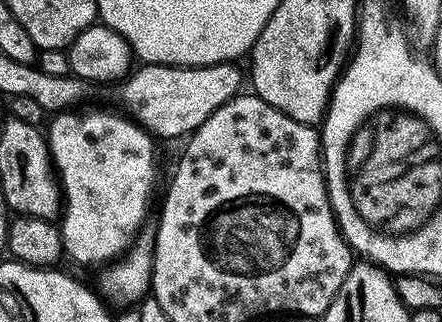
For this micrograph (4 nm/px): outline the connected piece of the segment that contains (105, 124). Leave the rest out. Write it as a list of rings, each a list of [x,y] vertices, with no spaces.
[[[64,110],[54,117],[51,129],[45,132],[46,146],[50,151],[50,159],[57,173],[57,179],[62,189],[62,199],[65,203],[61,211],[61,231],[63,233],[63,251],[66,259],[72,260],[75,264],[84,264],[85,267],[91,268],[94,264],[100,266],[110,265],[112,262],[125,257],[130,251],[131,245],[134,244],[139,236],[141,229],[147,223],[147,211],[151,208],[151,199],[155,196],[155,183],[159,180],[159,152],[155,149],[157,145],[156,137],[152,136],[142,124],[126,115],[118,116],[115,112],[79,112],[81,110]]]

